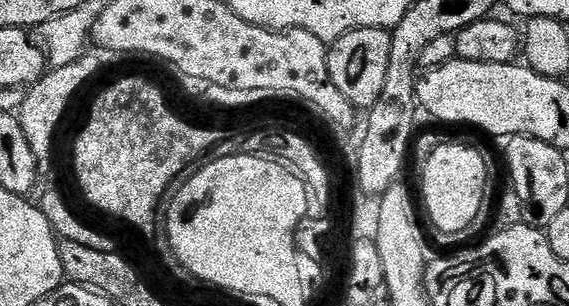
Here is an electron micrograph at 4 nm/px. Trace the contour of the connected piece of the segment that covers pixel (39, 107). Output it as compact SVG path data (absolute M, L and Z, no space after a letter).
M98 50L84 51L83 55L69 66L51 68L36 84L30 85L17 108L21 122L21 130L25 130L25 138L29 138L29 150L33 150L33 158L40 166L47 166L51 160L51 147L55 144L55 135L59 132L59 123L71 104L71 99L105 68L104 54Z

